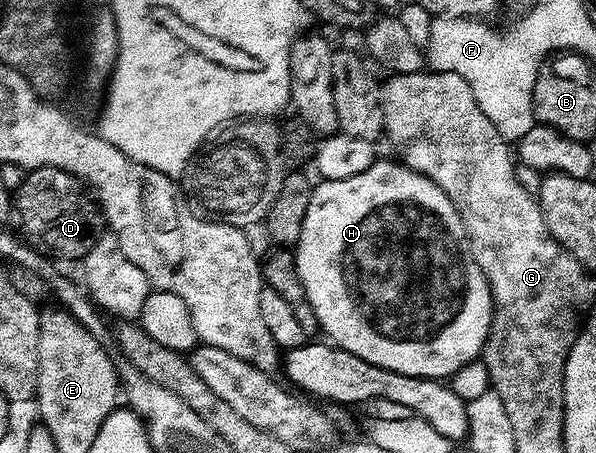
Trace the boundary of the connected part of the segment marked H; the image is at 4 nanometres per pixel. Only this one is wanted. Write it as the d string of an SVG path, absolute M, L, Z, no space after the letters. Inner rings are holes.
M377 159L365 173L356 176L355 185L356 190L353 191L352 197L335 197L332 193L320 192L312 196L310 207L306 211L306 219L302 223L300 242L294 246L298 275L302 279L302 287L316 316L316 325L324 328L324 333L328 336L324 336L325 338L331 339L340 348L360 356L367 363L406 376L451 379L460 368L477 360L483 354L488 334L492 332L494 316L492 289L488 286L486 275L478 267L476 257L472 253L468 233L464 229L464 220L460 218L460 212L454 207L452 200L430 178L400 163L395 165L392 161Z

